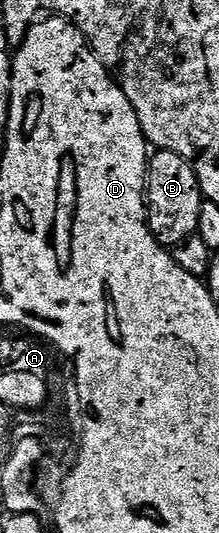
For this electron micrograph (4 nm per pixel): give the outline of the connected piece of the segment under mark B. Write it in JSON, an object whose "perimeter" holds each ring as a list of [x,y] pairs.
{"perimeter":[[[157,151],[149,159],[146,207],[151,234],[160,245],[170,250],[197,233],[203,201],[203,192],[197,182],[196,171],[189,161],[184,161],[173,152],[162,151]]]}

